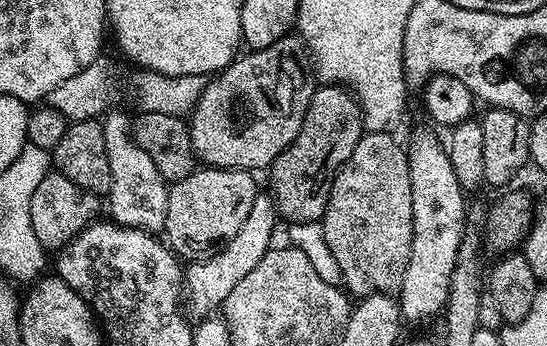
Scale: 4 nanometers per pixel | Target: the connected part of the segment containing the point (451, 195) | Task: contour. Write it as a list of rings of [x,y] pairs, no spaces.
[[[419,131],[406,144],[409,179],[412,181],[413,241],[402,285],[397,290],[399,314],[404,320],[419,323],[431,319],[447,306],[457,249],[465,234],[469,211],[463,208],[465,192],[453,177],[447,148],[431,131]]]

